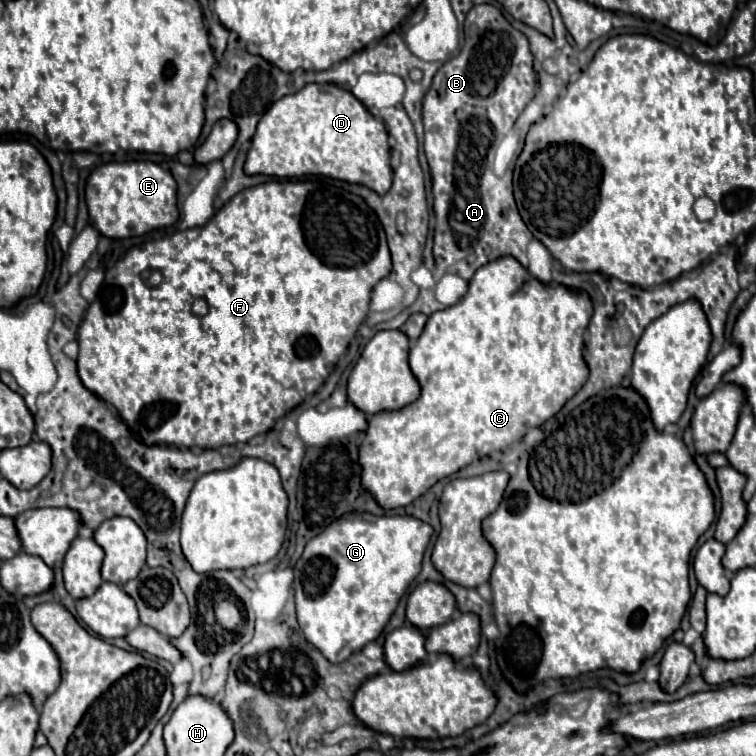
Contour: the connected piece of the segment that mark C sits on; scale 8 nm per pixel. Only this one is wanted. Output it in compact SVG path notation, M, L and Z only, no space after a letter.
M512 256L498 258L494 262L488 262L480 270L476 270L476 274L472 276L472 280L468 284L468 294L458 304L432 314L428 318L426 326L424 326L422 336L410 348L410 370L412 370L414 378L420 384L420 390L422 390L420 398L416 402L404 406L398 412L380 412L380 414L374 414L374 416L368 418L366 436L364 436L364 442L362 442L360 450L358 450L358 464L362 468L362 472L360 472L362 488L366 492L370 492L372 498L384 510L394 510L394 508L400 508L400 506L408 506L418 496L422 496L428 488L432 488L438 480L456 474L464 466L476 462L480 456L488 454L490 450L508 448L510 444L524 438L524 434L530 428L542 426L546 420L556 416L562 410L562 406L582 388L582 384L588 378L588 370L584 370L582 348L584 348L584 330L586 330L586 326L590 322L590 316L592 316L592 302L590 302L588 294L584 294L584 290L570 290L566 286L546 286L546 284L538 282L536 278L532 278L530 272L524 266L520 266L520 262L516 262L516 258L512 258Z

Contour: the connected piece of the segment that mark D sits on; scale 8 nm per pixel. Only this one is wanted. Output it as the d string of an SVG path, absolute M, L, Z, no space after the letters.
M306 84L300 92L280 98L268 108L268 114L258 122L256 134L252 138L252 148L248 152L244 172L248 176L264 174L276 178L304 178L304 176L328 176L348 184L360 184L376 194L384 196L392 186L390 168L390 142L382 120L374 118L350 90L332 84Z

